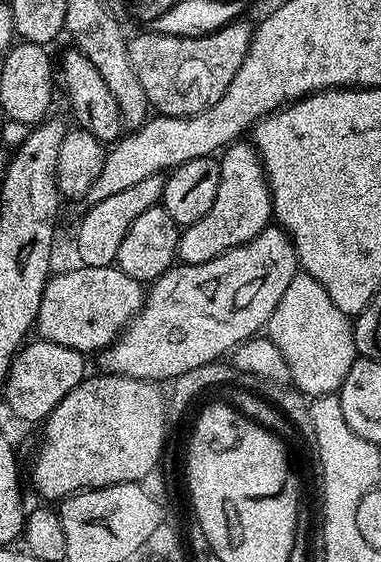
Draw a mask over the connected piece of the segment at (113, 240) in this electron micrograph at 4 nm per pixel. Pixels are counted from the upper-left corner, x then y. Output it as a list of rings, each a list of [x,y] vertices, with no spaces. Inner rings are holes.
[[[163,175],[148,176],[133,187],[118,192],[117,195],[108,196],[104,200],[91,203],[81,218],[76,230],[74,245],[81,265],[88,267],[106,267],[115,263],[119,245],[126,236],[130,224],[134,222],[147,208],[161,203],[164,195]]]

